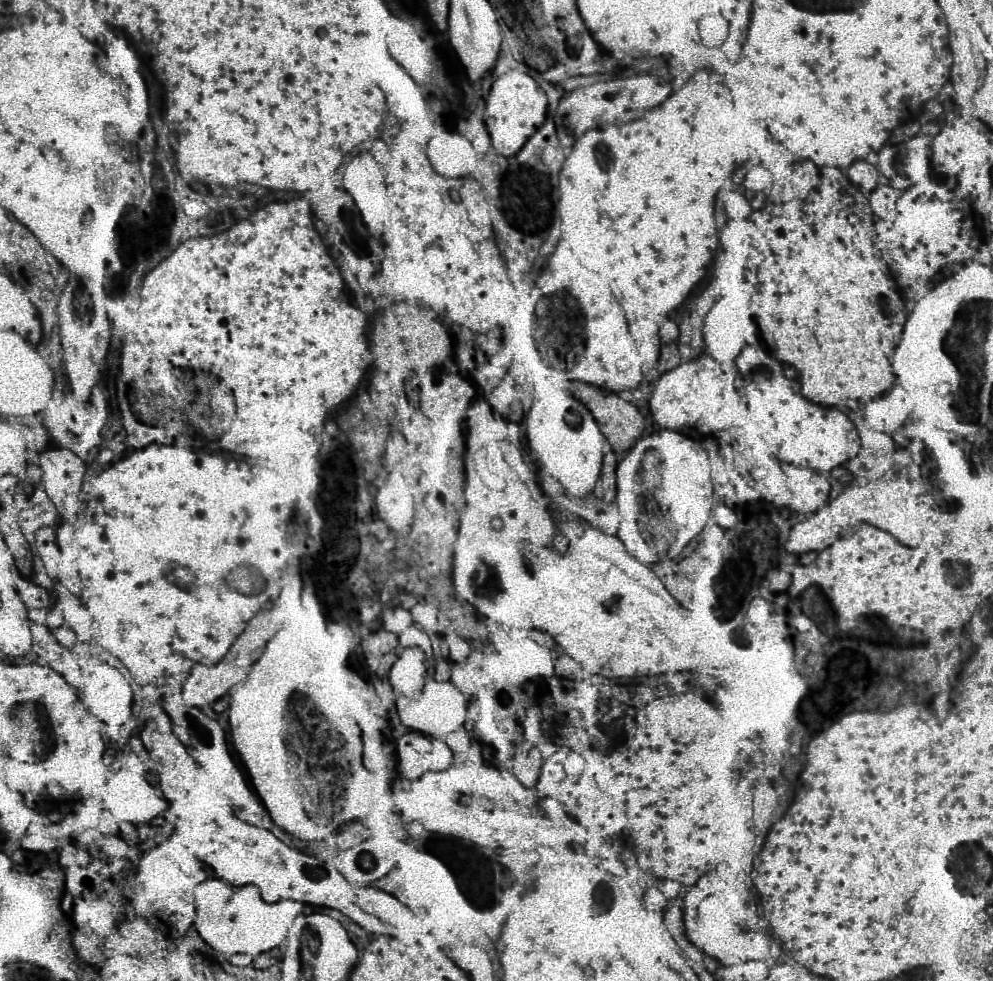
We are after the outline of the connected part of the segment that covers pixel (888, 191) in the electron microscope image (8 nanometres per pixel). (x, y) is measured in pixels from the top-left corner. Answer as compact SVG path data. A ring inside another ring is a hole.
M878 184L868 200L870 200L872 212L874 212L876 218L880 218L880 220L884 220L888 224L894 224L898 194L888 184Z

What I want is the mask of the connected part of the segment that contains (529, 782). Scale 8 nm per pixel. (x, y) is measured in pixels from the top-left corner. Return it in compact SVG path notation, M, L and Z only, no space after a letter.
M534 750L532 756L528 752L520 752L514 758L514 776L518 776L522 784L532 788L540 780L540 766L542 766L542 754L538 750Z

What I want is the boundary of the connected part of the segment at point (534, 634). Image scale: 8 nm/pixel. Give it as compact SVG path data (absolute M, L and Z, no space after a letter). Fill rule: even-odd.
M530 630L530 638L532 638L534 642L538 642L538 644L542 644L542 646L546 646L546 648L554 648L554 646L556 646L556 642L554 642L554 638L552 638L550 634L546 634L546 632L542 632L542 630Z

